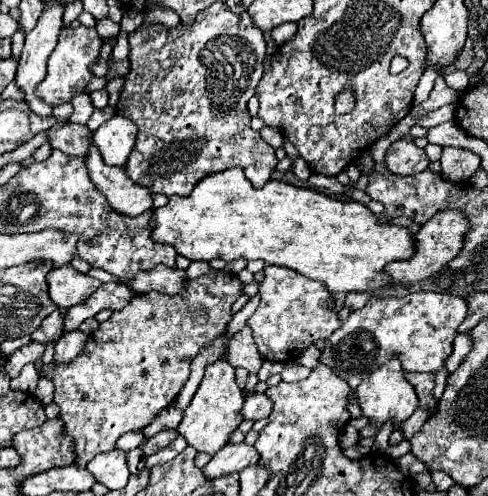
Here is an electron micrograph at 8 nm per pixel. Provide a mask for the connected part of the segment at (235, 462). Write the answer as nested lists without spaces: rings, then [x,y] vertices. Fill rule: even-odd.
[[[229,443],[213,455],[213,459],[205,465],[203,473],[207,477],[221,477],[233,471],[243,471],[245,467],[257,465],[257,463],[259,463],[259,453],[253,445]]]

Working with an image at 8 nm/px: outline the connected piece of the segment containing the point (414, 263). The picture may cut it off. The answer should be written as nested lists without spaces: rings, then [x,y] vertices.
[[[457,209],[437,211],[415,235],[415,255],[407,261],[393,261],[387,265],[387,273],[393,277],[393,287],[409,287],[421,279],[429,279],[447,267],[447,261],[459,255],[465,233],[469,231],[467,217]]]

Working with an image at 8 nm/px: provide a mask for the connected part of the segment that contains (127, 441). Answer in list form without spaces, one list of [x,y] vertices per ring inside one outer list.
[[[131,431],[131,433],[121,435],[121,437],[117,439],[115,447],[117,447],[117,449],[123,449],[123,451],[131,451],[131,449],[139,447],[143,441],[145,441],[145,437],[143,437],[141,431]]]

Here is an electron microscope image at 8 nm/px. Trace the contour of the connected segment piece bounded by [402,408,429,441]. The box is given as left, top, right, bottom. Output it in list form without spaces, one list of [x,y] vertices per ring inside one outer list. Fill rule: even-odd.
[[[417,408],[413,415],[403,423],[403,438],[409,441],[421,429],[428,418],[429,412],[427,409]]]

